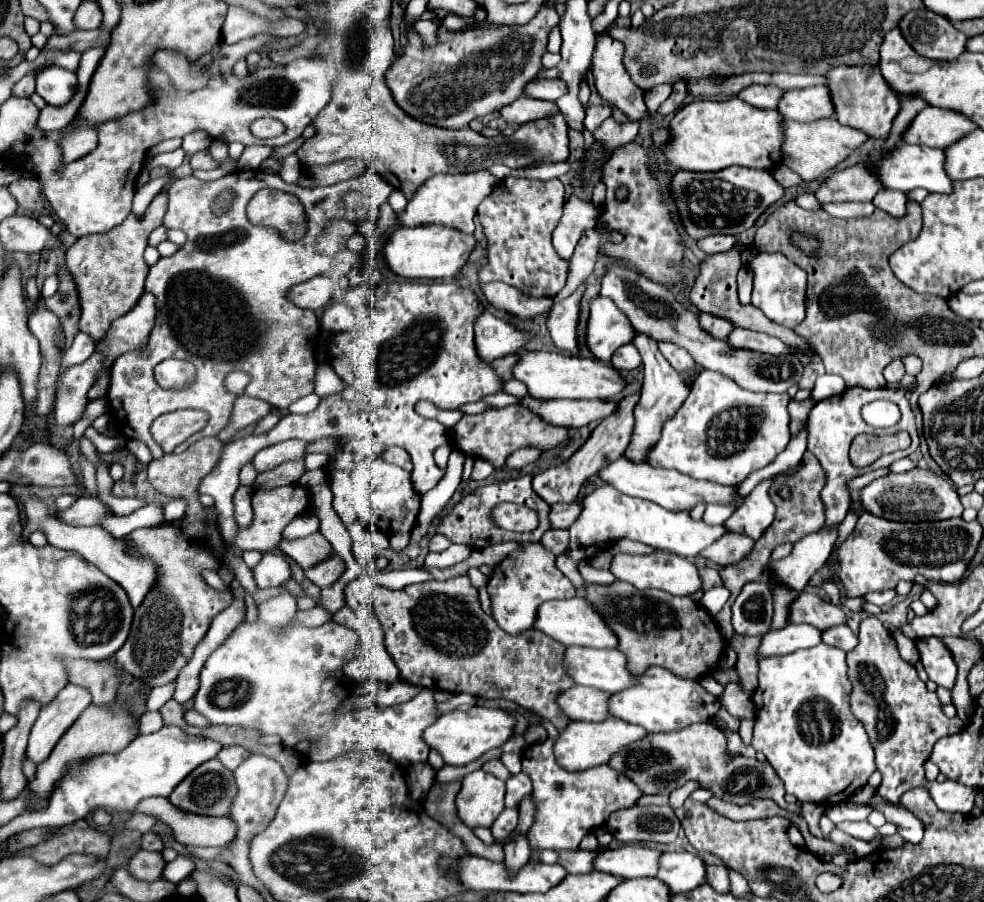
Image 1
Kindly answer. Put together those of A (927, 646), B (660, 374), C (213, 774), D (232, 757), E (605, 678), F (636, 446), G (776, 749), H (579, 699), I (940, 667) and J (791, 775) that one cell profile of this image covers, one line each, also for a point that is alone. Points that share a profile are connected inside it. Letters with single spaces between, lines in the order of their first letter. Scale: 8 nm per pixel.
A I
B F
C
D
E
G J
H

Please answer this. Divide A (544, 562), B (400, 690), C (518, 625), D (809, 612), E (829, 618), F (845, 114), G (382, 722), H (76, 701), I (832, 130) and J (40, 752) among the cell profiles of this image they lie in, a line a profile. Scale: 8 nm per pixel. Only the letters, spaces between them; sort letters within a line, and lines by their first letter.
A C
B
D E
F
G
H J
I

